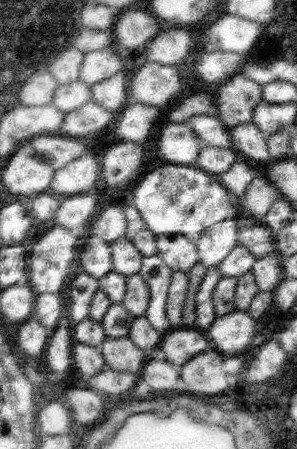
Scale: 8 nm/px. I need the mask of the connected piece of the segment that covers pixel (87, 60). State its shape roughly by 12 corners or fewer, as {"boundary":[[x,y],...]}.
{"boundary":[[113,49],[83,54],[80,79],[93,86],[123,68]]}

